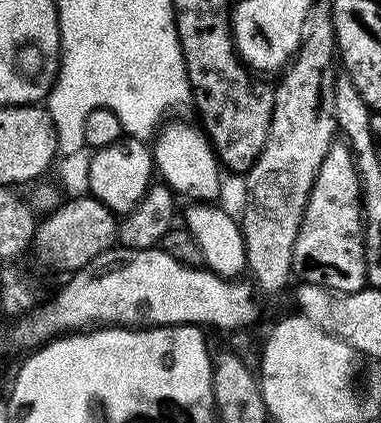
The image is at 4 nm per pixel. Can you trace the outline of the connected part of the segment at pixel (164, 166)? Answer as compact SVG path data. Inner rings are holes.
M167 119L159 127L152 144L154 167L161 183L166 184L179 197L187 196L187 201L190 202L217 201L217 196L222 192L224 172L210 146L210 141L206 139L201 127L194 125L193 128L182 120L173 119Z

